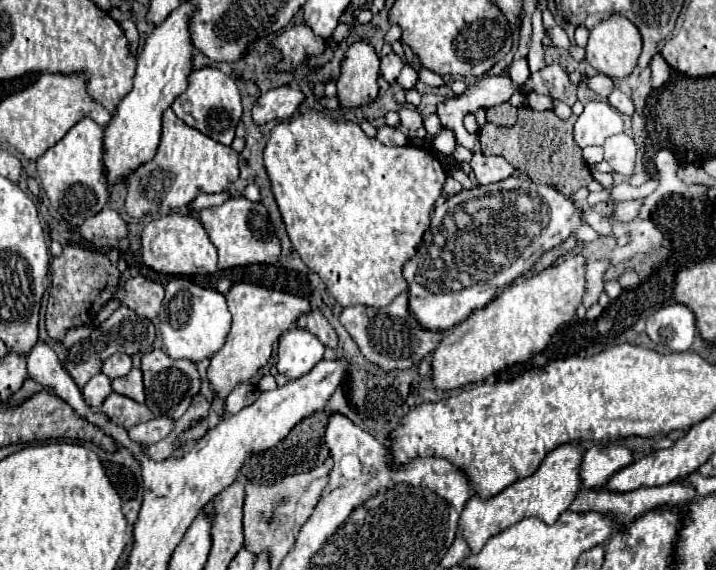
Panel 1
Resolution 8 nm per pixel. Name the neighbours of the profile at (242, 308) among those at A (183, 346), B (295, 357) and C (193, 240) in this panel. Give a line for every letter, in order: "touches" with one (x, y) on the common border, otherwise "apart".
A: touches (230, 325)
B: touches (283, 334)
C: apart

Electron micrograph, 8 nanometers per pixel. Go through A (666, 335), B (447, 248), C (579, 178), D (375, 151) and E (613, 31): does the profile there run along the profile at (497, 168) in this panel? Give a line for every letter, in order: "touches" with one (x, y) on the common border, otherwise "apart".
A: apart
B: touches (499, 181)
C: touches (503, 158)
D: apart
E: apart

